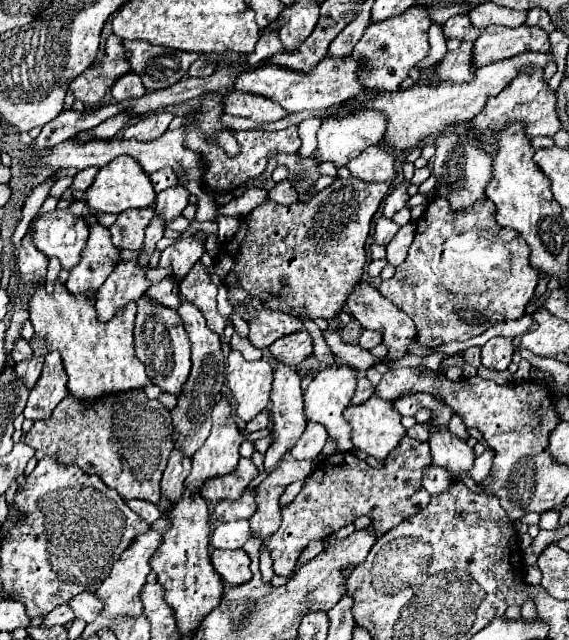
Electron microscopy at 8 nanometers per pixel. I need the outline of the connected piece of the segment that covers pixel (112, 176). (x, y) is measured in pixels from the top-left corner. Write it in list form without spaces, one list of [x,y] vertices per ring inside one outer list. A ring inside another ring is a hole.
[[[122,155],[114,161],[110,161],[106,167],[98,169],[94,183],[84,193],[86,193],[86,203],[90,205],[90,209],[104,211],[104,213],[122,213],[132,207],[150,207],[156,199],[156,193],[152,189],[152,181],[142,171],[138,161],[130,159],[128,155]]]

